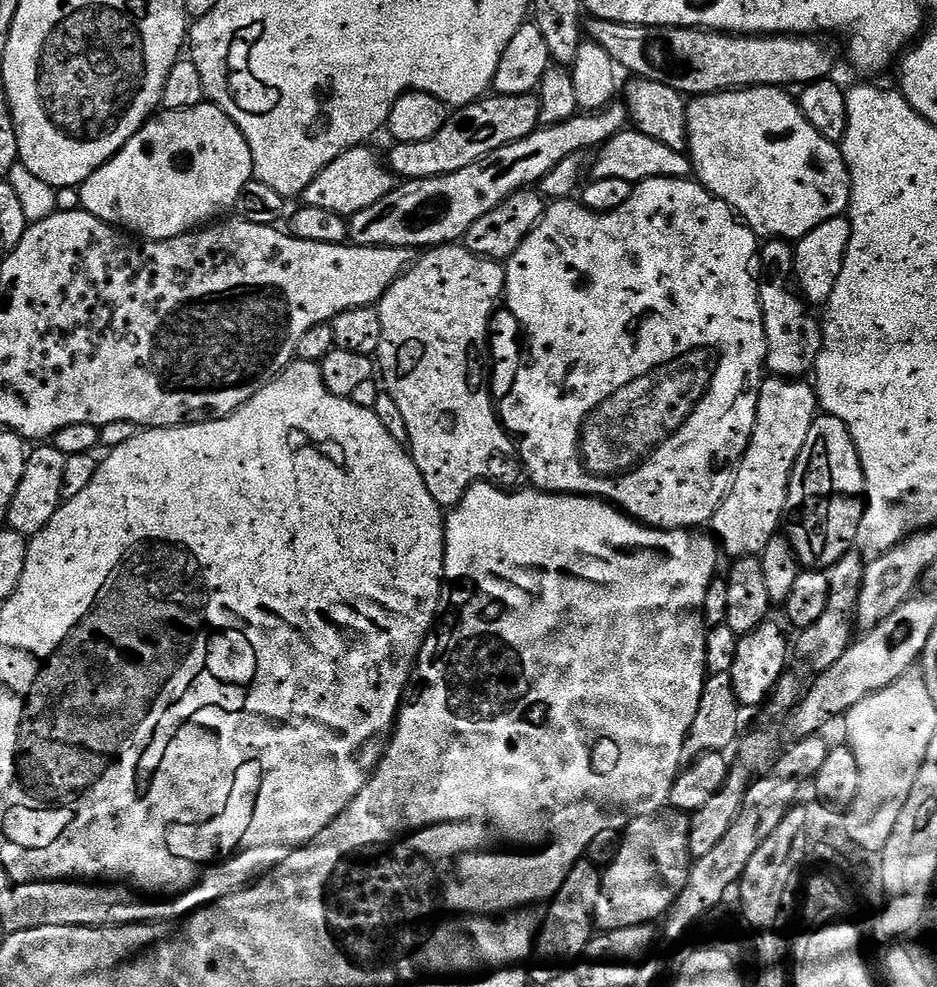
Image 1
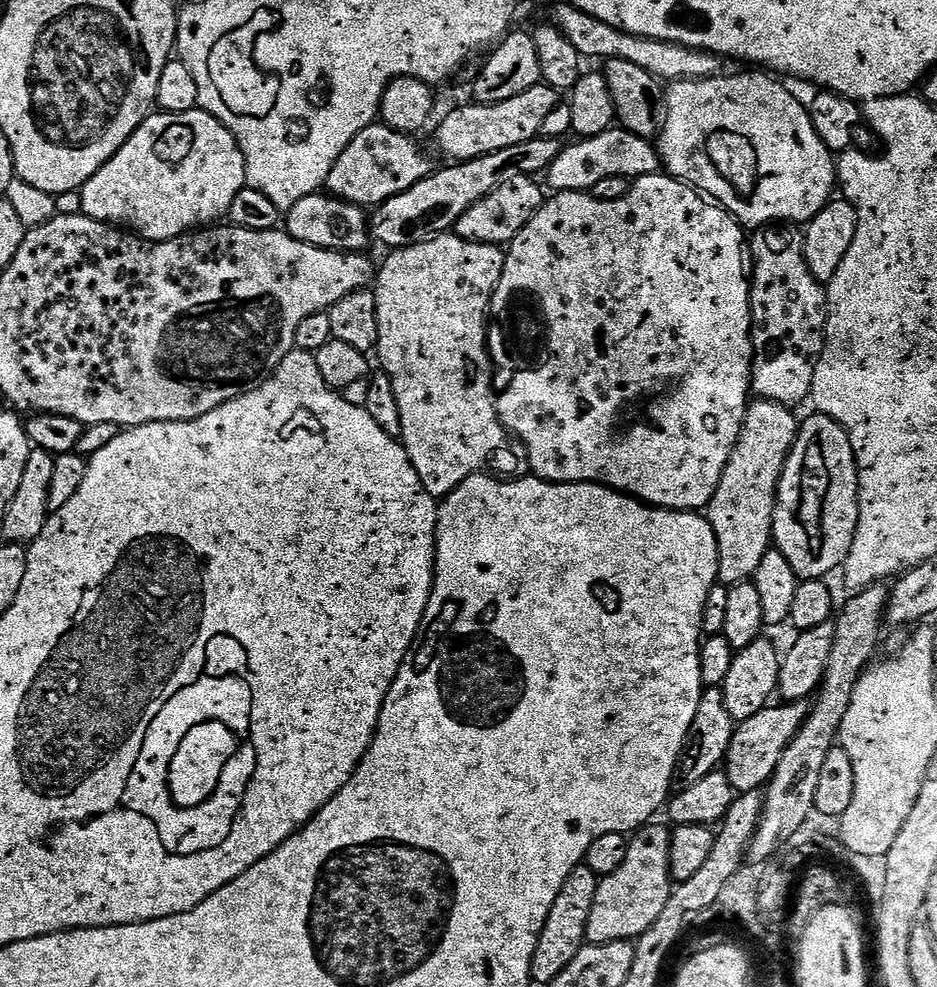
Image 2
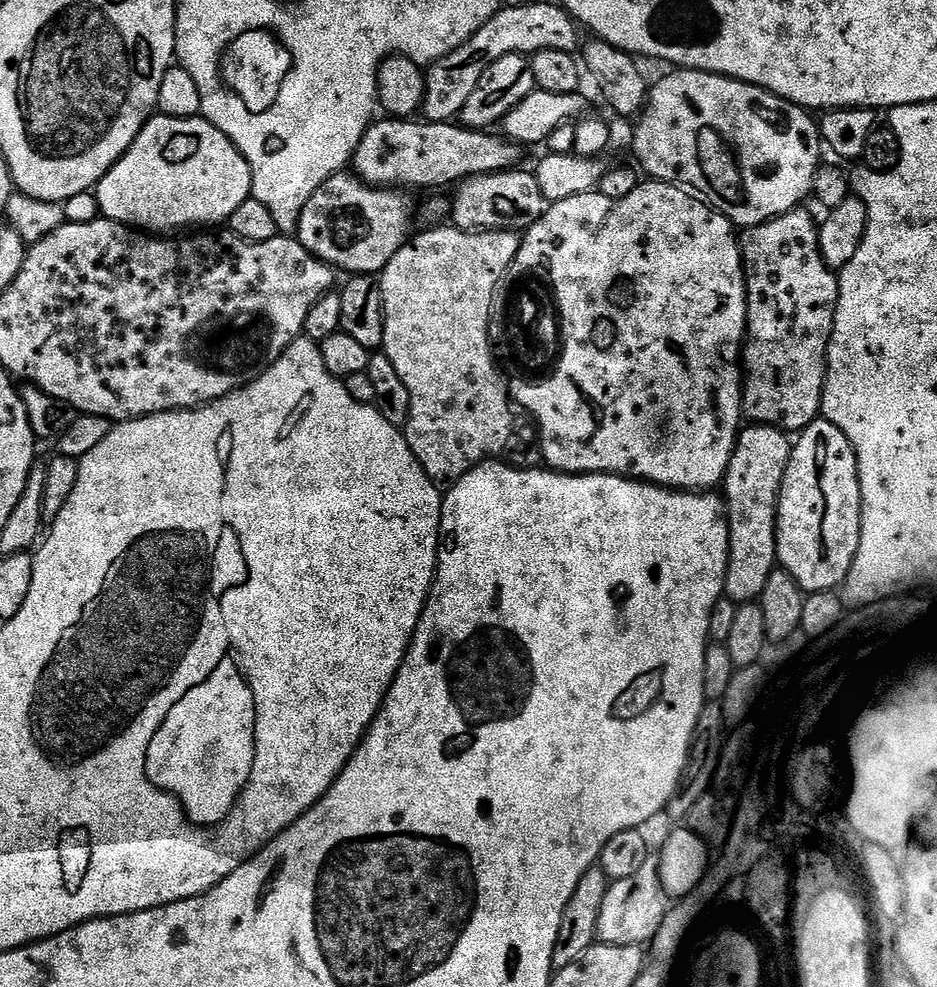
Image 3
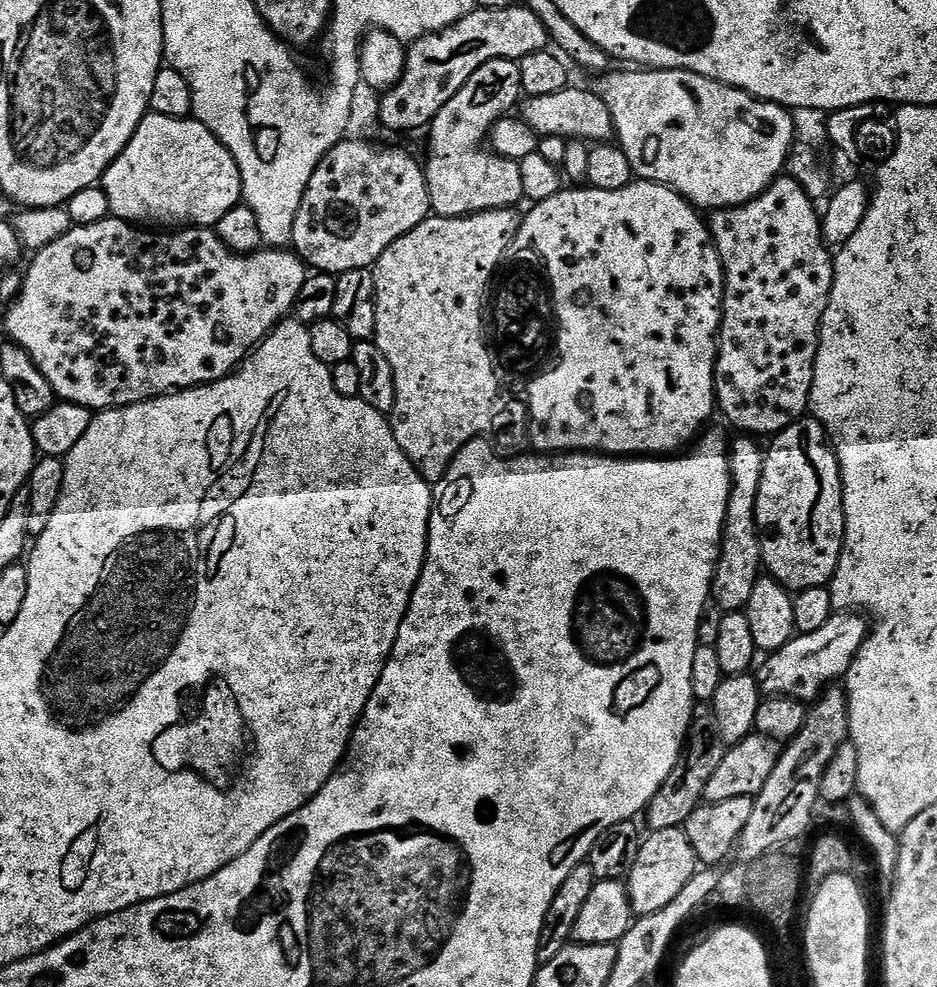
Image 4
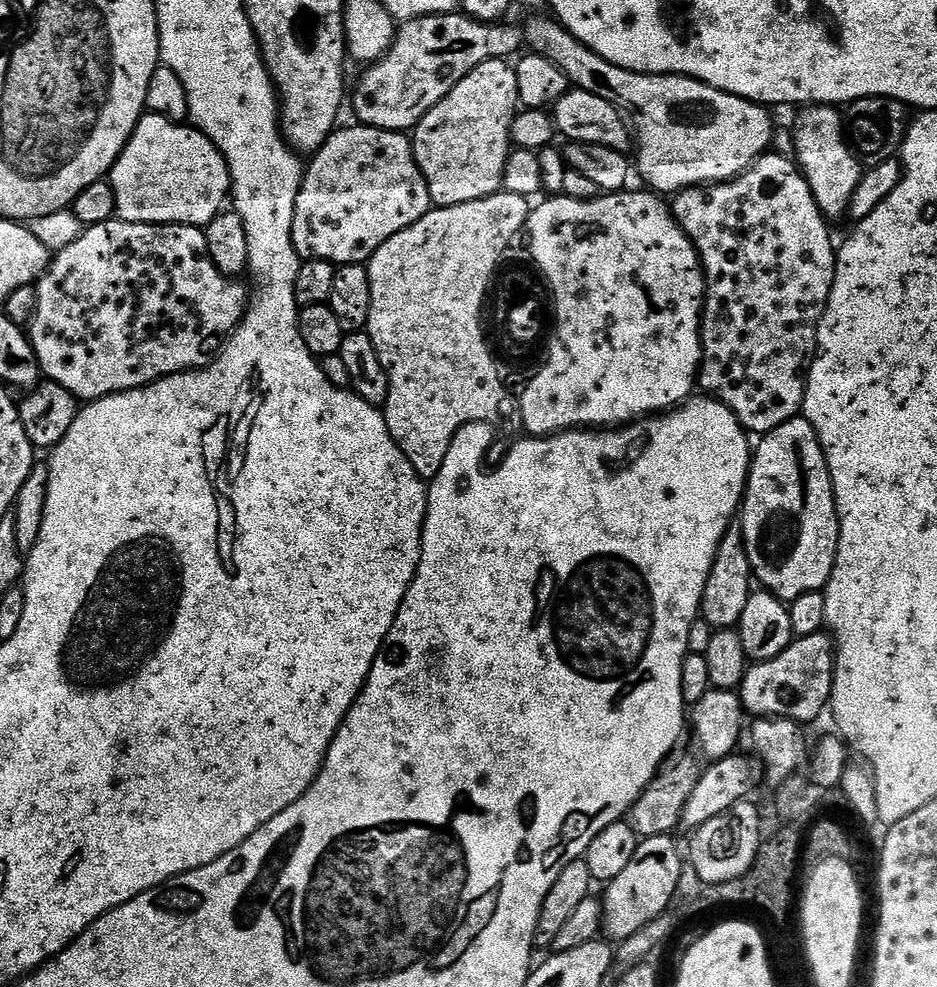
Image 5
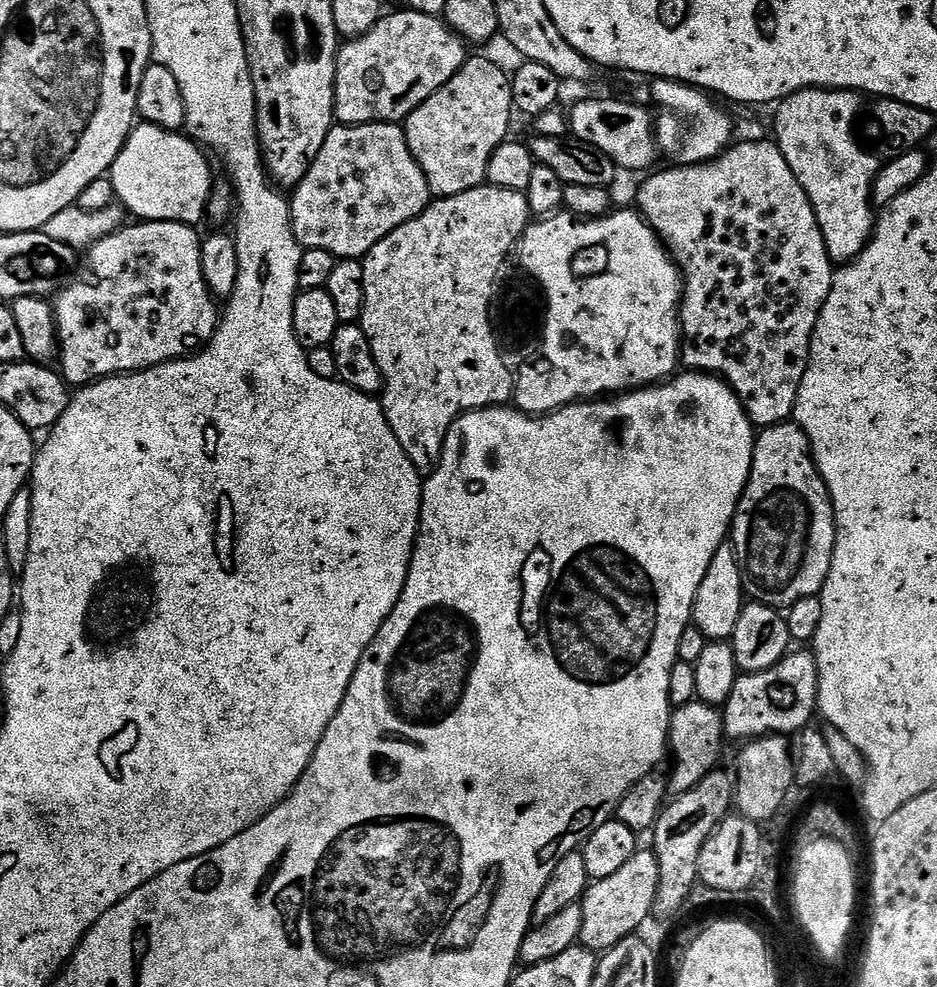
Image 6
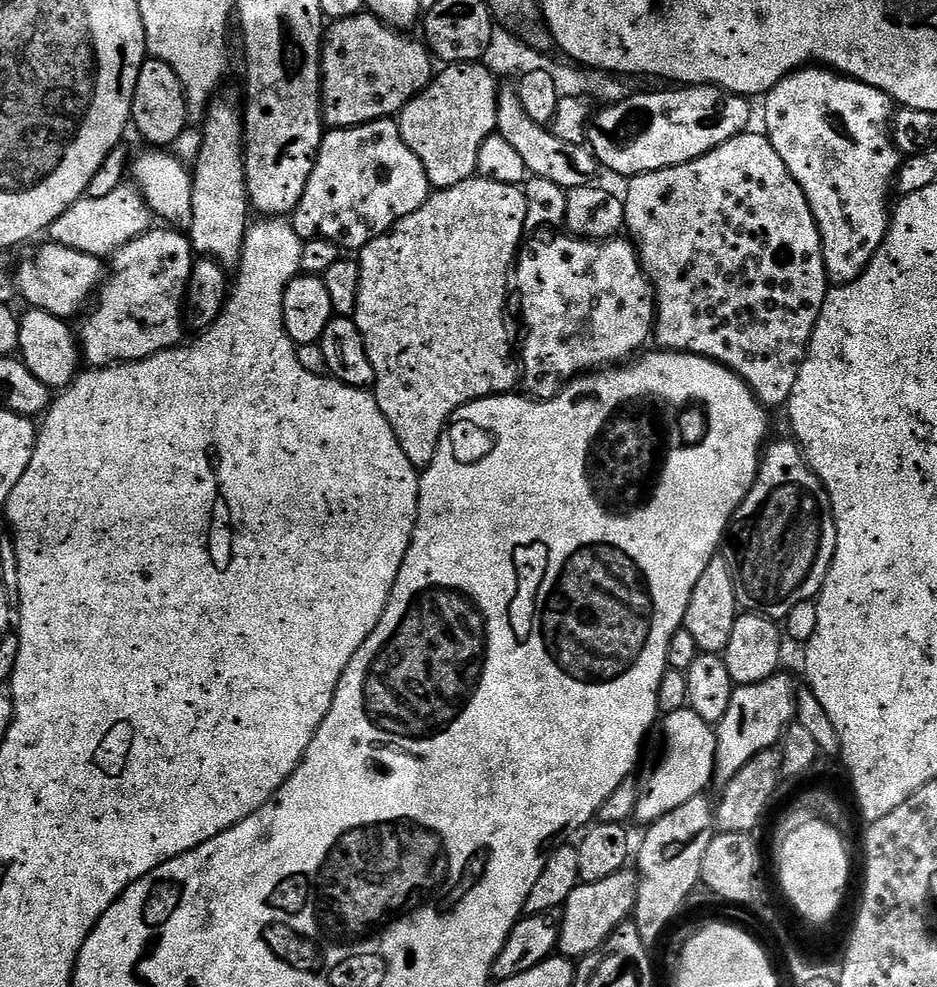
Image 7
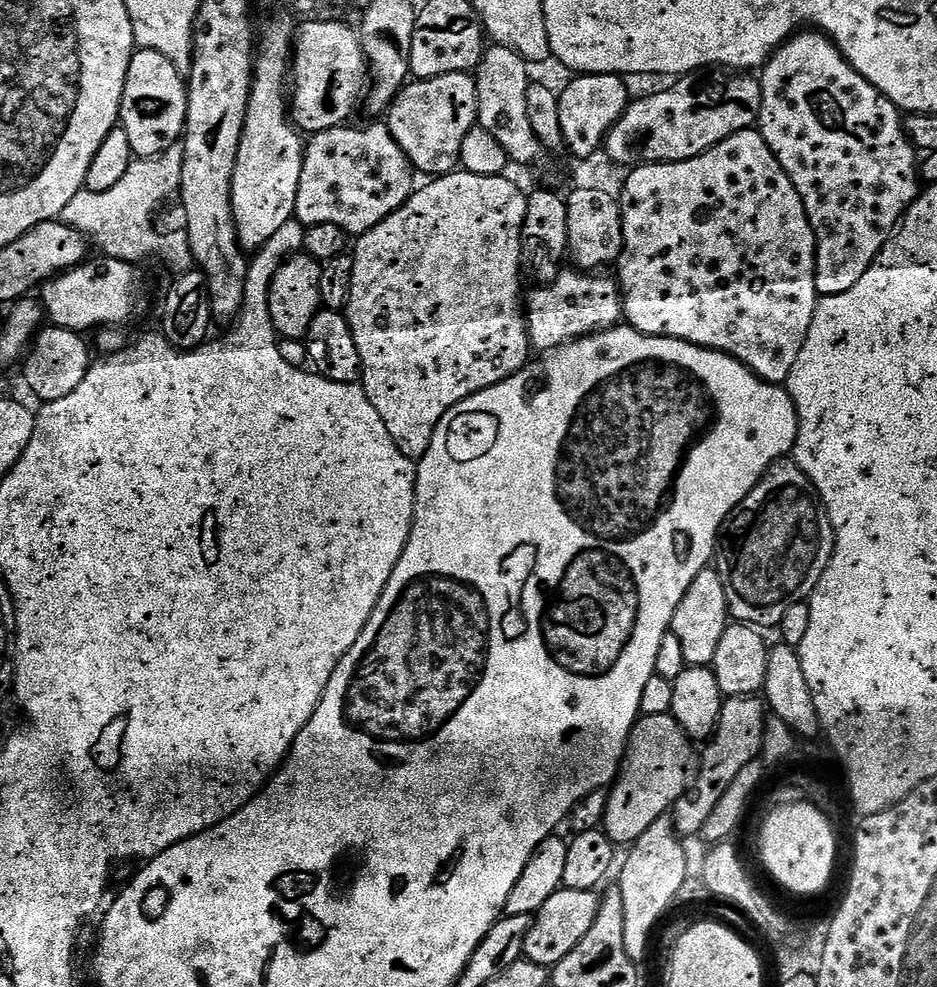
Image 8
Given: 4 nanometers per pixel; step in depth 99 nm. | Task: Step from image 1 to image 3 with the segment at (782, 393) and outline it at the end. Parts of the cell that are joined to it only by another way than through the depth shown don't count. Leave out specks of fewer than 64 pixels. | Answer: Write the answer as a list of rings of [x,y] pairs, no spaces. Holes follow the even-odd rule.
[[[749,423],[736,434],[730,460],[722,481],[722,508],[726,513],[728,530],[728,555],[722,569],[722,592],[732,602],[752,602],[759,597],[769,573],[774,570],[776,559],[776,497],[780,495],[780,480],[788,463],[790,440],[781,429],[770,424]]]

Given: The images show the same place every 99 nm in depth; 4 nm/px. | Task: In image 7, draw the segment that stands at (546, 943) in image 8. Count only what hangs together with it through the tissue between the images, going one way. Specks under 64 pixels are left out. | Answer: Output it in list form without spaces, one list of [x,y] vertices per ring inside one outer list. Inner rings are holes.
[[[625,870],[602,878],[602,882],[579,883],[562,909],[559,955],[583,958],[604,947],[604,943],[635,913],[640,893],[640,878],[635,871]]]

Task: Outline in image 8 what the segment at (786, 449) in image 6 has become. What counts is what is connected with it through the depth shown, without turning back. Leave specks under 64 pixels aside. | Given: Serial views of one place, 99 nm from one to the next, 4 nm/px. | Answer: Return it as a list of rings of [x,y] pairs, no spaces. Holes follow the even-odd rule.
[[[794,462],[777,463],[741,502],[722,540],[722,556],[724,552],[724,560],[728,563],[726,583],[731,619],[761,630],[775,629],[782,618],[786,618],[786,610],[790,610],[790,606],[805,603],[811,597],[824,576],[834,549],[836,531],[828,517],[828,507],[820,499],[820,492]]]

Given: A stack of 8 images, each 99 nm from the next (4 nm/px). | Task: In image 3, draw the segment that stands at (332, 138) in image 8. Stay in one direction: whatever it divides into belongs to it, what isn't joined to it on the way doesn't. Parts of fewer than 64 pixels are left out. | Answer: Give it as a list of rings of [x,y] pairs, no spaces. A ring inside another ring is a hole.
[[[339,170],[333,173],[332,176],[326,178],[322,184],[310,194],[306,206],[302,206],[300,217],[294,229],[295,239],[299,240],[300,244],[311,256],[318,257],[324,264],[331,264],[333,269],[339,270],[341,273],[344,271],[348,272],[344,274],[379,274],[383,272],[384,267],[388,265],[388,259],[406,243],[410,236],[410,231],[408,232],[408,211],[411,210],[412,204],[403,194],[405,195],[403,191],[397,190],[395,187],[378,188],[371,184],[364,183],[359,176],[353,174],[351,171]]]

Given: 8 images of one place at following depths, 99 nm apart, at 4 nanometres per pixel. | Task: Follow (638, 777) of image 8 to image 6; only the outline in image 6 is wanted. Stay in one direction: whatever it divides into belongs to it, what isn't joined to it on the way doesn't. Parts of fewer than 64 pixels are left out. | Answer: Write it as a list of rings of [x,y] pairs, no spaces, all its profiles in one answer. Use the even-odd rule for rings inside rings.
[[[697,698],[692,700],[686,706],[675,709],[672,714],[672,727],[670,729],[670,756],[676,759],[676,765],[670,773],[670,788],[673,793],[679,794],[689,792],[694,785],[702,782],[706,774],[717,771],[720,755],[724,752],[724,740],[726,733],[724,731],[724,717],[719,707],[706,704],[703,700]]]

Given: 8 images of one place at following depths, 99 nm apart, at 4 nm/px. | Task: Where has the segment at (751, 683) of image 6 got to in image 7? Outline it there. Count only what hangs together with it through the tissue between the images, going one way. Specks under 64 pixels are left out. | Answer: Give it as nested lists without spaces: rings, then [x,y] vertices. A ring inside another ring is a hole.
[[[777,674],[762,682],[741,684],[733,687],[730,706],[721,718],[716,730],[716,775],[717,785],[723,786],[758,754],[767,748],[776,748],[785,739],[785,735],[796,720],[796,693],[798,685],[788,676]]]

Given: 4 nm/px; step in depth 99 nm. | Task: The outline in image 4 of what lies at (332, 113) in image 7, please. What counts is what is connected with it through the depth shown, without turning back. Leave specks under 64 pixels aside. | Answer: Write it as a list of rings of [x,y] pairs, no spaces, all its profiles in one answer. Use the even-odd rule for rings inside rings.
[[[477,6],[473,12],[466,14],[458,22],[446,26],[440,32],[431,32],[429,36],[423,36],[421,40],[411,41],[408,48],[408,57],[404,67],[404,76],[392,88],[388,89],[379,97],[380,120],[392,132],[412,132],[415,128],[427,129],[433,118],[466,86],[466,82],[486,62],[491,60],[514,60],[520,61],[531,52],[542,52],[549,47],[550,41],[546,26],[538,22],[538,14],[531,12],[529,8],[517,6],[514,8],[503,8],[502,10],[490,10]]]

